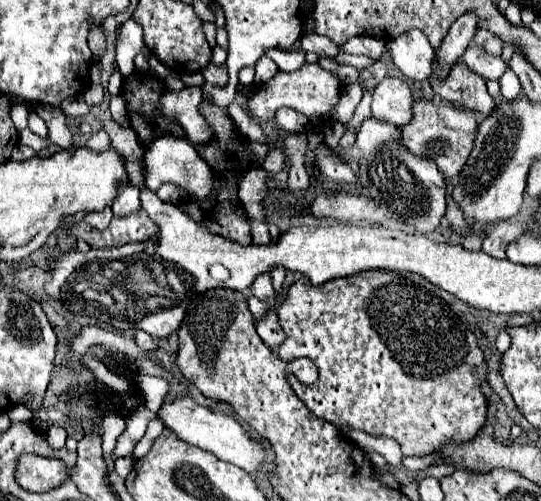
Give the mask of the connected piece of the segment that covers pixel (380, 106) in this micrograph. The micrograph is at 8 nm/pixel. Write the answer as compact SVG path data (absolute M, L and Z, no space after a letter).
M386 77L374 89L372 115L392 125L404 127L412 121L412 93L402 79Z

